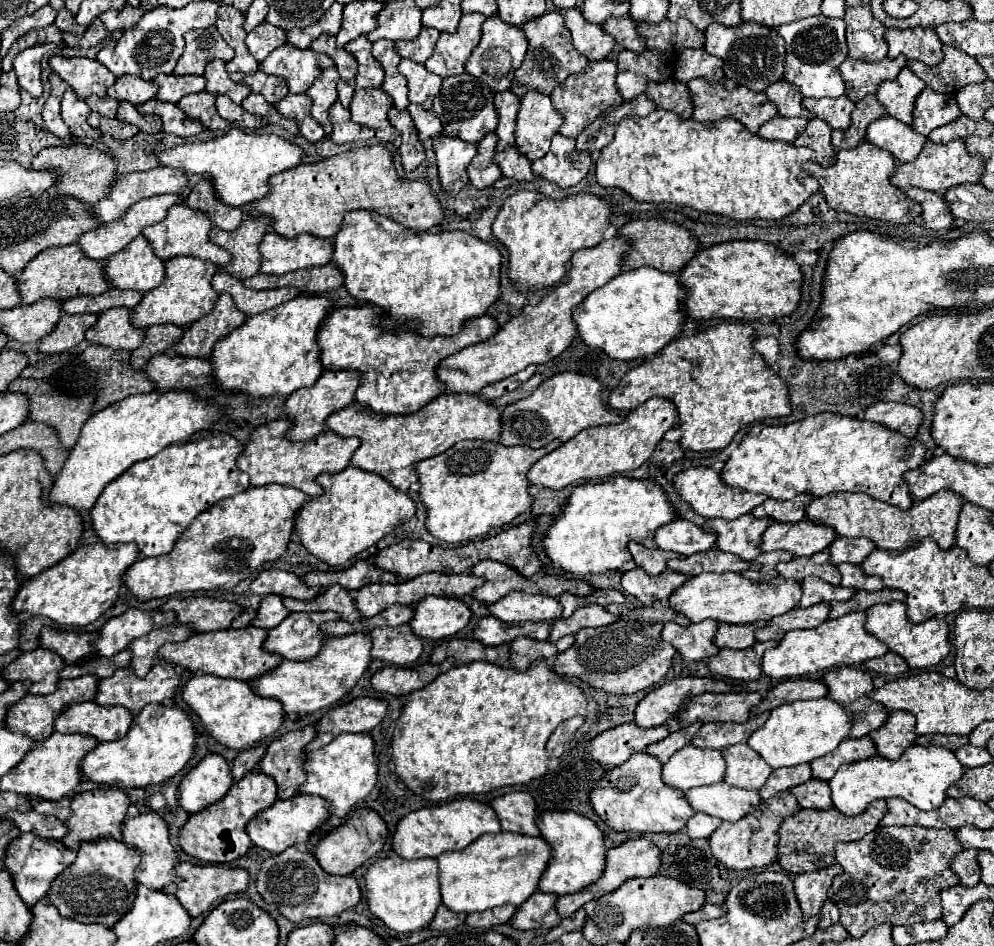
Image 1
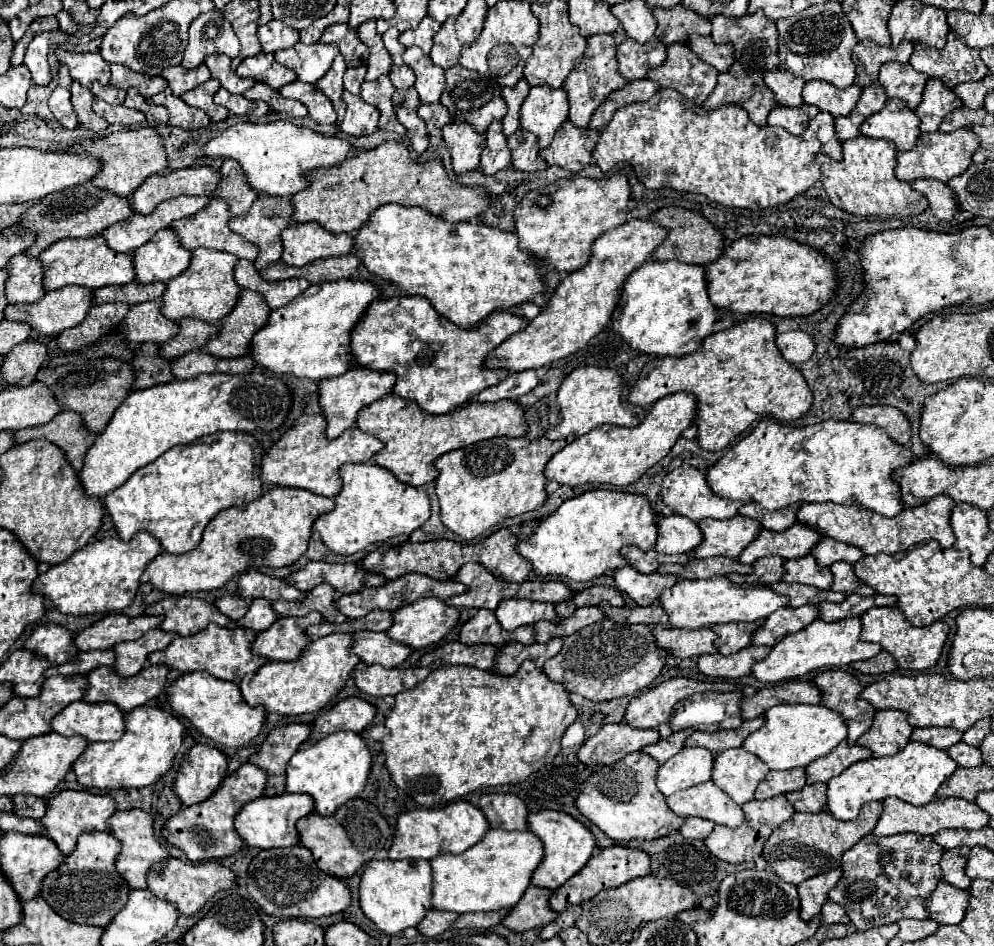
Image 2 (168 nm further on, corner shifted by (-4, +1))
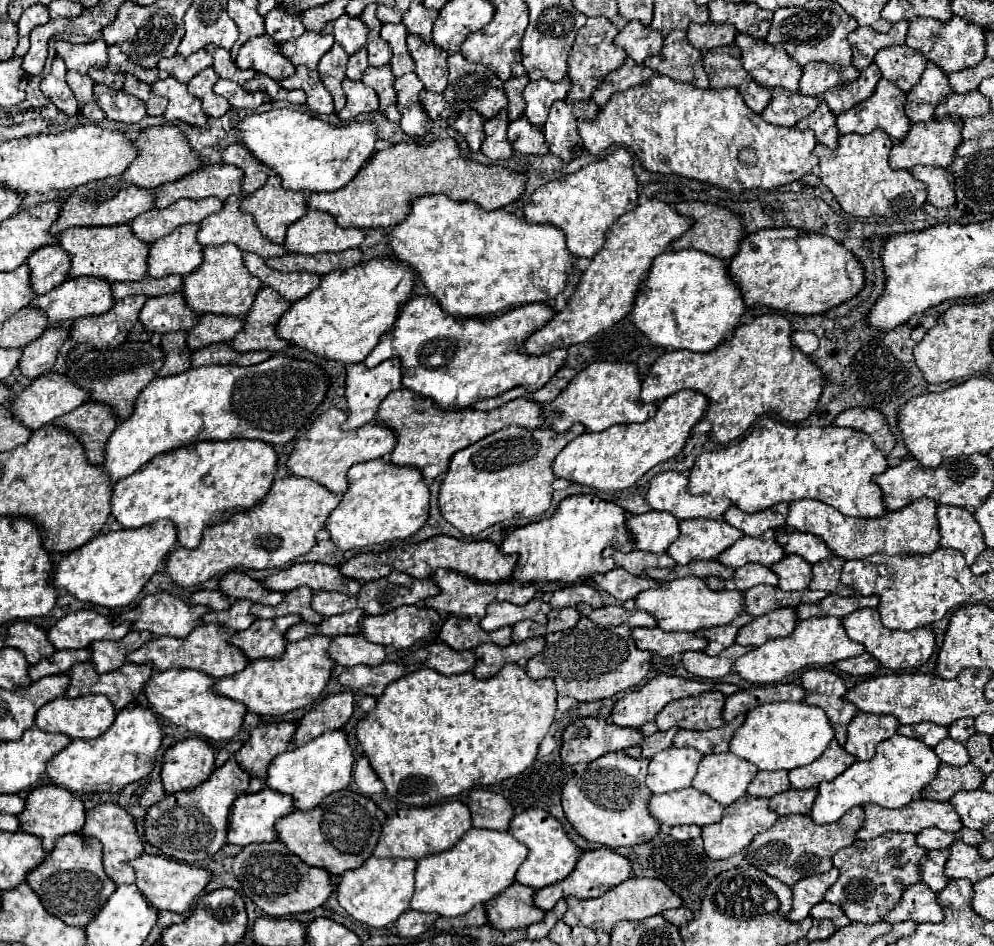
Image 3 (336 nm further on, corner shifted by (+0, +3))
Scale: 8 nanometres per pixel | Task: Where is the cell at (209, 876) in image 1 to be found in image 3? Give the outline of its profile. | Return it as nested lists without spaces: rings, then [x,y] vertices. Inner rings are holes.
[[[142,854],[130,866],[136,870],[136,886],[138,890],[150,900],[150,904],[158,910],[168,910],[176,914],[186,914],[192,906],[192,900],[208,886],[212,880],[212,872],[204,868],[194,868],[188,866],[186,862],[170,860],[166,856],[152,856],[152,854]]]

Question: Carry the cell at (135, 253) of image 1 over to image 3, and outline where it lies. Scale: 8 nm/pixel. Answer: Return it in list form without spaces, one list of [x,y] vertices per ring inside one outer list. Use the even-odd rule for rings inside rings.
[[[186,224],[150,244],[148,276],[186,276],[190,270],[196,270],[202,262],[202,246],[196,240],[196,232],[198,224]]]

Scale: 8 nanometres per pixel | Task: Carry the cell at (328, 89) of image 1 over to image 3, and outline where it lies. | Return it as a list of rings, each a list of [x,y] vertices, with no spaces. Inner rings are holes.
[[[334,44],[322,58],[318,64],[318,74],[326,86],[326,90],[332,94],[334,98],[334,112],[340,112],[346,104],[344,92],[342,92],[342,80],[346,78],[346,62],[348,56],[344,52],[344,48],[340,44]]]

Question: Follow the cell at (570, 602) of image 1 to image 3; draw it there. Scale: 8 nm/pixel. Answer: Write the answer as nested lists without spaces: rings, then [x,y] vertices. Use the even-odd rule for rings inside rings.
[[[580,584],[580,586],[566,586],[566,588],[560,588],[552,594],[550,598],[550,618],[556,618],[560,614],[562,608],[566,606],[576,606],[580,602],[588,602],[590,600],[590,588],[586,584]]]

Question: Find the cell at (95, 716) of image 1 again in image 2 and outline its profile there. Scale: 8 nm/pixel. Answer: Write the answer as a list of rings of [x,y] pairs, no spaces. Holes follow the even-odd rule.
[[[72,702],[52,720],[52,730],[64,736],[82,736],[88,742],[118,740],[124,734],[124,714],[118,706]]]

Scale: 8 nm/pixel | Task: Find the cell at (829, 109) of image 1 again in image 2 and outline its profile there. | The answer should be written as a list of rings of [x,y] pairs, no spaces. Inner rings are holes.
[[[814,80],[806,82],[802,90],[802,98],[806,104],[814,104],[824,112],[830,112],[832,116],[848,116],[858,98],[862,94],[862,88],[858,84],[848,86],[846,90],[838,90],[836,86],[830,86],[830,82]]]

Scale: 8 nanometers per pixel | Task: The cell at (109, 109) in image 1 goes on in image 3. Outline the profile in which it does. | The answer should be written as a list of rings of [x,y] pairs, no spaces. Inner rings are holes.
[[[92,68],[92,70],[88,72],[88,76],[94,80],[94,84],[104,84],[104,86],[108,86],[108,88],[112,88],[112,90],[122,90],[124,76],[122,76],[122,74],[114,74],[114,72],[110,72],[108,68],[104,68],[104,70]]]

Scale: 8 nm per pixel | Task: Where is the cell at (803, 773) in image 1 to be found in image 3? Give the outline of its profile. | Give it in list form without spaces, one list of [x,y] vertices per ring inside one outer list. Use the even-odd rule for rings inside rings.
[[[762,770],[756,774],[756,778],[750,782],[748,786],[748,794],[750,796],[764,796],[764,798],[772,798],[774,794],[786,792],[790,788],[790,780],[788,780],[788,772],[782,770]]]

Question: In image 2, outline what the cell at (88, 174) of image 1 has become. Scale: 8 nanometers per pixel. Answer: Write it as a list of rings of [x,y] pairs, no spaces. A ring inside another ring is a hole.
[[[152,126],[114,132],[106,138],[92,138],[84,146],[72,144],[68,150],[74,150],[78,154],[100,156],[102,158],[102,170],[98,172],[98,176],[92,182],[94,182],[94,186],[100,186],[104,190],[114,192],[116,196],[132,196],[134,190],[146,178],[150,178],[154,174],[168,174],[168,156],[164,150],[164,140]]]

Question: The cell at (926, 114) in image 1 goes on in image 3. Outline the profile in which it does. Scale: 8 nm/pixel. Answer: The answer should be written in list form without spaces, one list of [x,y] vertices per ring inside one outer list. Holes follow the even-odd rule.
[[[928,64],[920,84],[912,88],[912,92],[906,94],[906,114],[908,118],[918,124],[918,122],[930,122],[934,120],[934,110],[936,106],[946,100],[952,94],[952,88],[948,84],[948,76],[940,72],[936,64]]]

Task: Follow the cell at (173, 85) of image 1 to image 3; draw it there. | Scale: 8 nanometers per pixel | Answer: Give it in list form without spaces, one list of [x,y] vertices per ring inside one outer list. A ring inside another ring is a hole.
[[[198,50],[194,56],[172,56],[166,60],[158,62],[160,70],[166,70],[170,76],[174,76],[178,82],[188,84],[198,72],[206,70],[208,66],[212,66],[212,56],[206,50]]]

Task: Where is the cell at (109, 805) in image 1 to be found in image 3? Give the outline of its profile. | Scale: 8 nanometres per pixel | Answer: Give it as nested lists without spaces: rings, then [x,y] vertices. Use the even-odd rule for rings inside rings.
[[[40,786],[34,788],[28,798],[26,798],[26,812],[22,812],[22,816],[18,816],[22,830],[34,836],[40,836],[44,840],[44,850],[52,852],[56,846],[56,840],[64,834],[70,832],[80,832],[84,828],[86,822],[86,808],[84,802],[74,796],[72,792],[60,788],[60,786]]]

